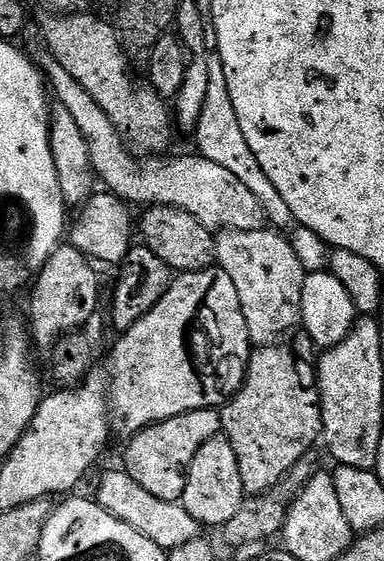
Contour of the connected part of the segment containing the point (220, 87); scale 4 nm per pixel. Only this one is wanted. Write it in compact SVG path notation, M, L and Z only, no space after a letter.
M217 54L207 56L209 66L209 87L207 89L207 97L201 111L198 126L193 136L197 138L196 149L200 157L212 160L215 164L221 165L221 168L228 169L232 172L237 180L244 184L253 196L260 201L261 208L265 211L268 225L276 231L286 231L285 228L294 225L294 218L289 209L289 204L281 198L280 192L273 186L273 182L269 180L265 174L265 170L261 168L257 158L253 155L253 150L249 148L249 144L245 141L244 132L237 121L237 112L234 111L233 100L229 97L228 84L225 81L224 65L221 64L221 58Z

